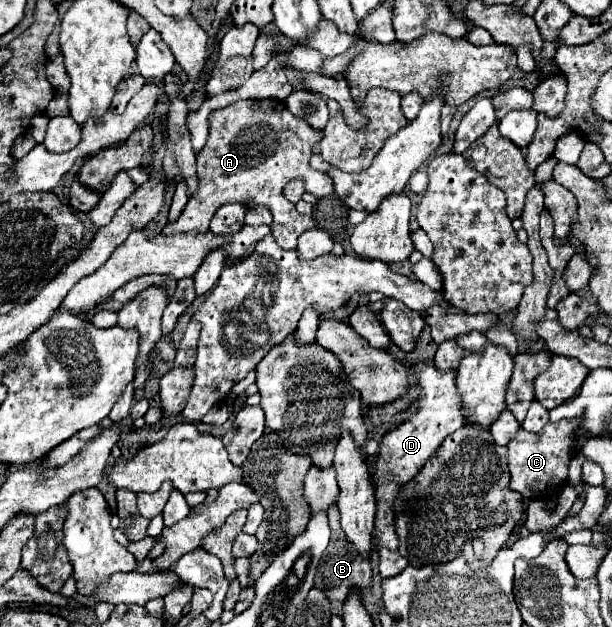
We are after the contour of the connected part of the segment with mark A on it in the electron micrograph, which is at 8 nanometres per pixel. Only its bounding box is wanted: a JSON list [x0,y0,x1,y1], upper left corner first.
[163,100,333,250]

